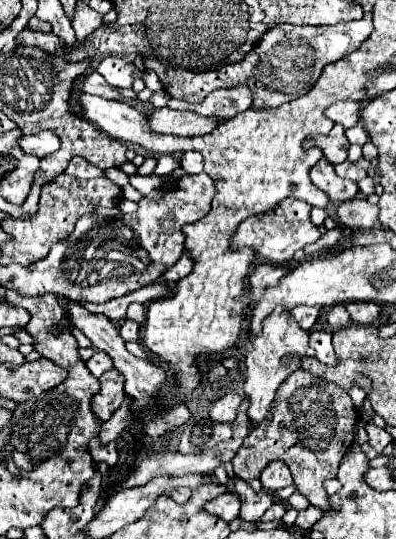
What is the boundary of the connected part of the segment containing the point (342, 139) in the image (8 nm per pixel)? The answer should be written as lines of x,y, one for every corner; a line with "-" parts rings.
334,125
328,135
316,137
316,145
324,151
324,157
326,157
332,165
336,165
336,163
340,163
340,161
346,159
346,151
348,151
348,147
350,147
350,141
348,141
346,135
344,135
344,127

